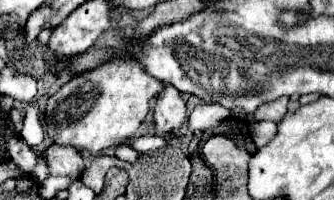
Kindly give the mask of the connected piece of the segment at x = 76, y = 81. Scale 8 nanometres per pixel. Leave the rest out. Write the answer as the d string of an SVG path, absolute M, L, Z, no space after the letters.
M111 61L93 69L93 73L83 73L65 83L55 95L47 99L45 107L45 127L51 129L51 141L59 145L75 145L91 155L105 149L127 143L149 111L149 101L163 89L163 83L147 77L147 73L137 65L137 61Z

